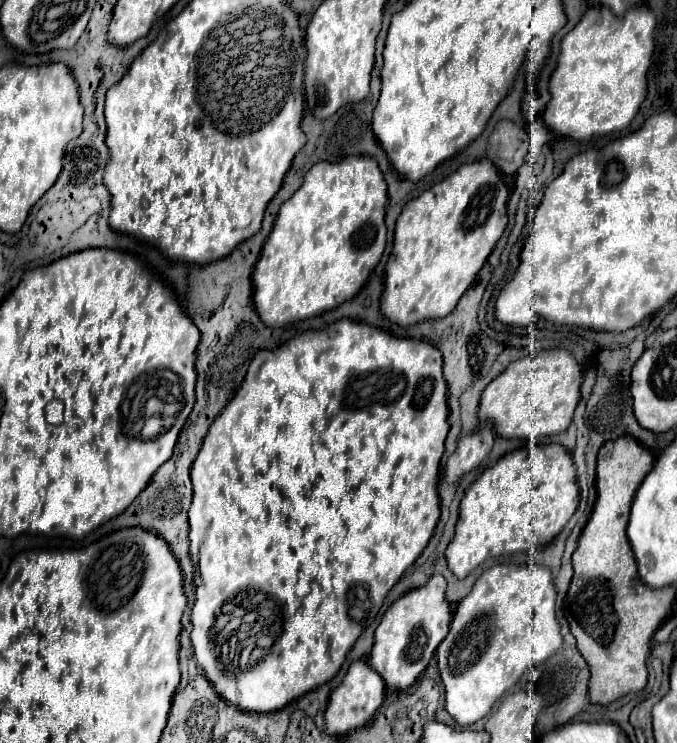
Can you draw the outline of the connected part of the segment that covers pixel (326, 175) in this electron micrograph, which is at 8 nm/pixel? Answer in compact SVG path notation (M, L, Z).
M350 156L340 162L320 162L308 170L300 190L280 206L274 228L252 274L254 304L264 324L276 328L316 316L340 306L360 292L386 246L386 200L386 180L374 158Z

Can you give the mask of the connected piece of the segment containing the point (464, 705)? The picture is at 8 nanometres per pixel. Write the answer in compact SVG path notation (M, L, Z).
M498 564L484 570L484 574L476 580L472 592L458 604L450 622L450 632L436 650L438 670L446 690L446 710L460 726L470 726L488 716L494 702L520 680L528 666L544 664L562 648L562 634L560 624L554 616L554 602L556 588L552 582L552 574L546 566L540 564Z

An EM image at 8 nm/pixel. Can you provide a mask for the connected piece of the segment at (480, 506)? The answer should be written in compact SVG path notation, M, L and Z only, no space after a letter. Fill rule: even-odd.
M562 444L532 446L524 450L514 450L502 456L494 466L486 468L466 490L460 502L460 518L456 522L456 534L446 548L448 568L454 576L466 578L476 566L488 558L524 552L534 546L544 546L552 542L560 530L568 524L570 516L578 508L578 476L570 452Z

